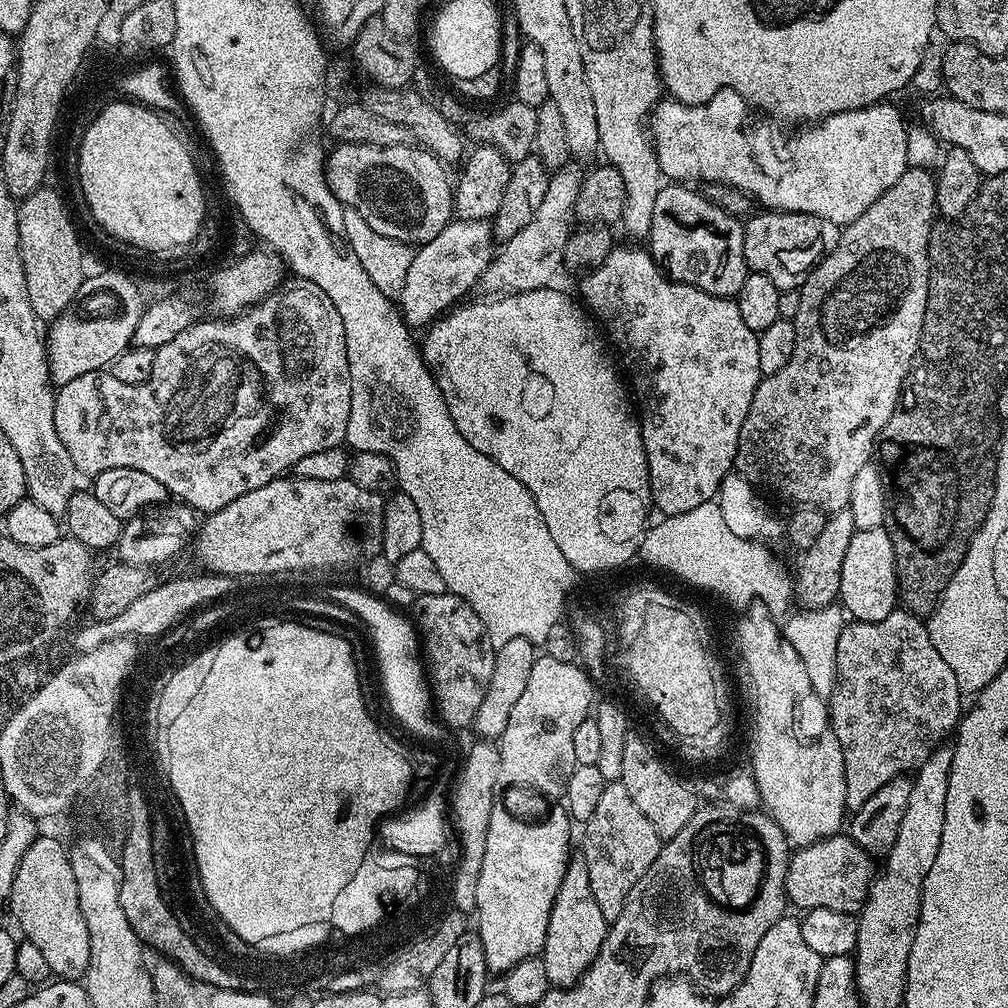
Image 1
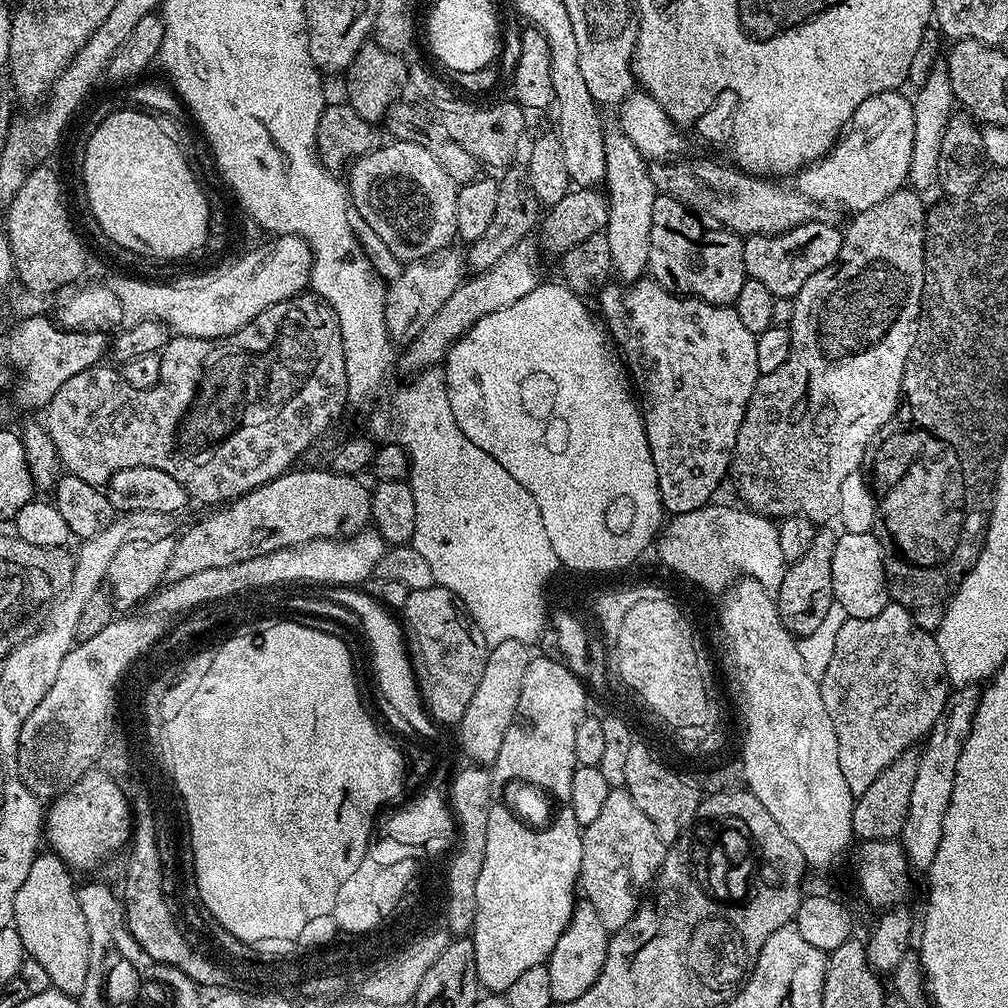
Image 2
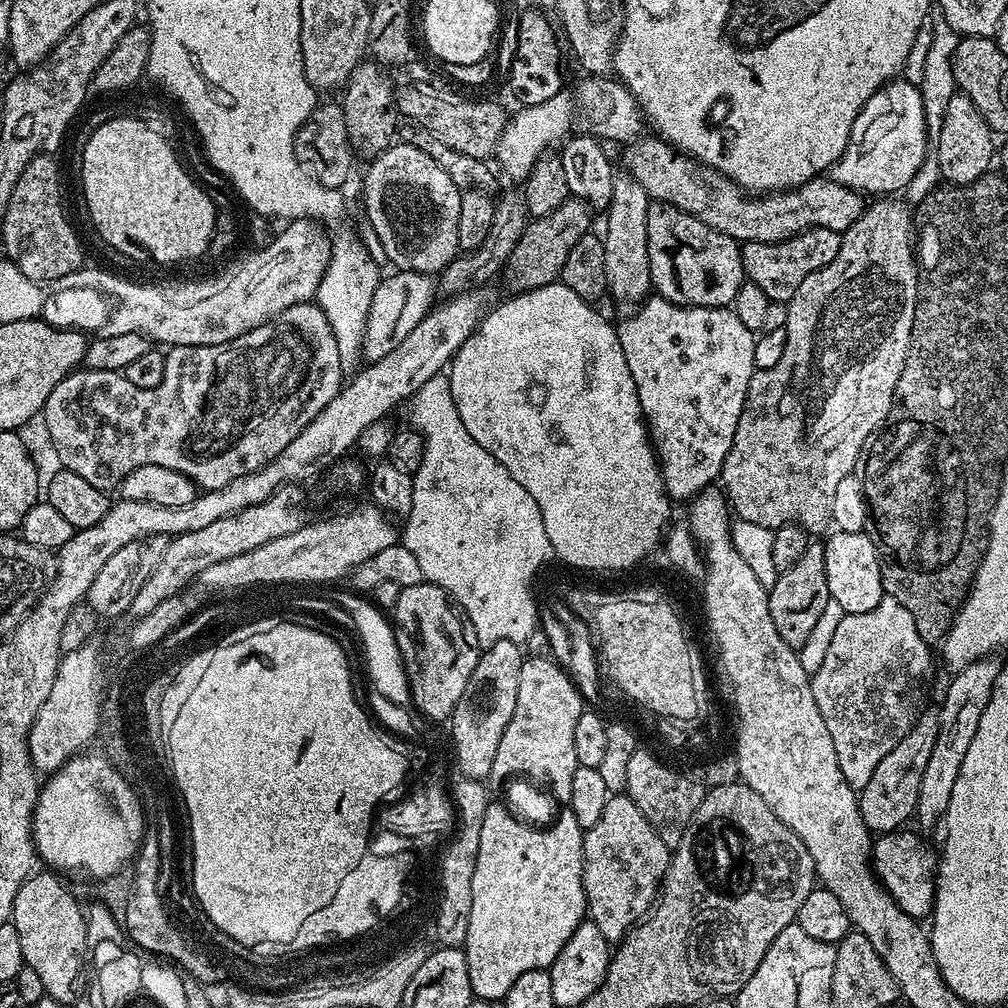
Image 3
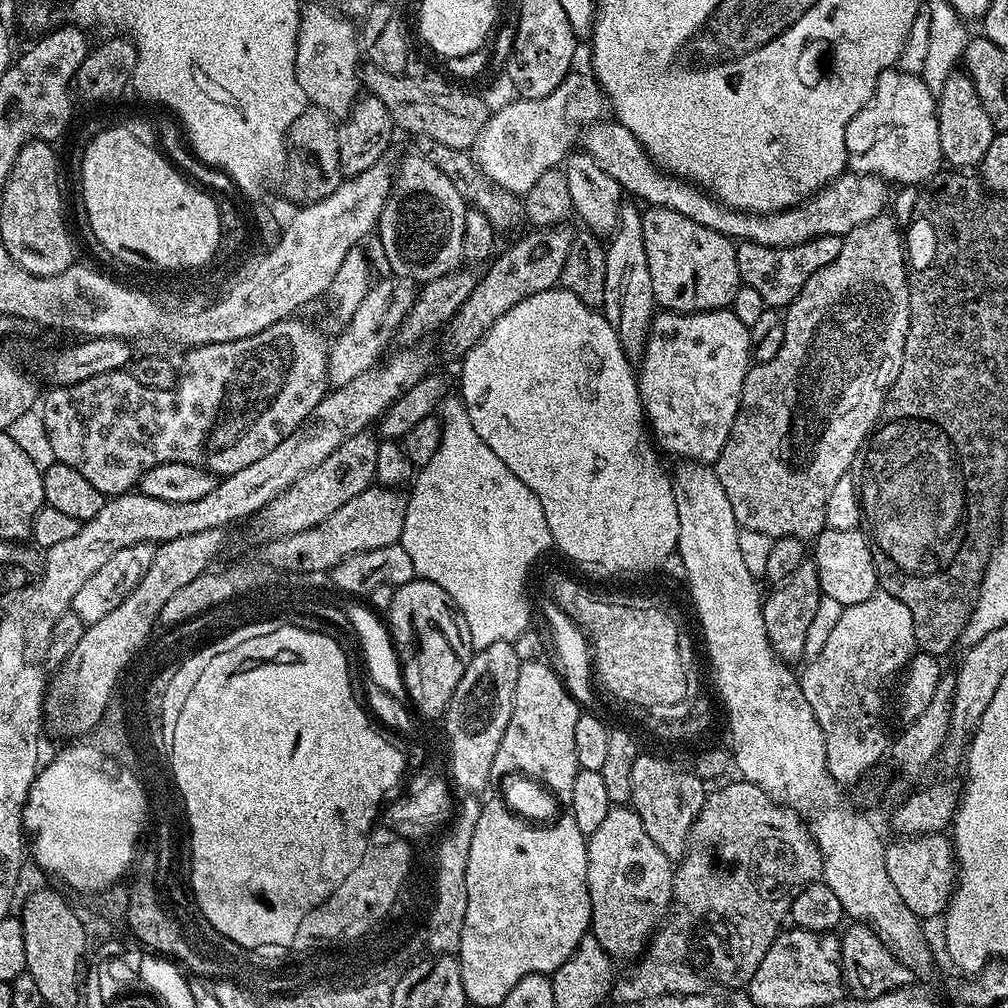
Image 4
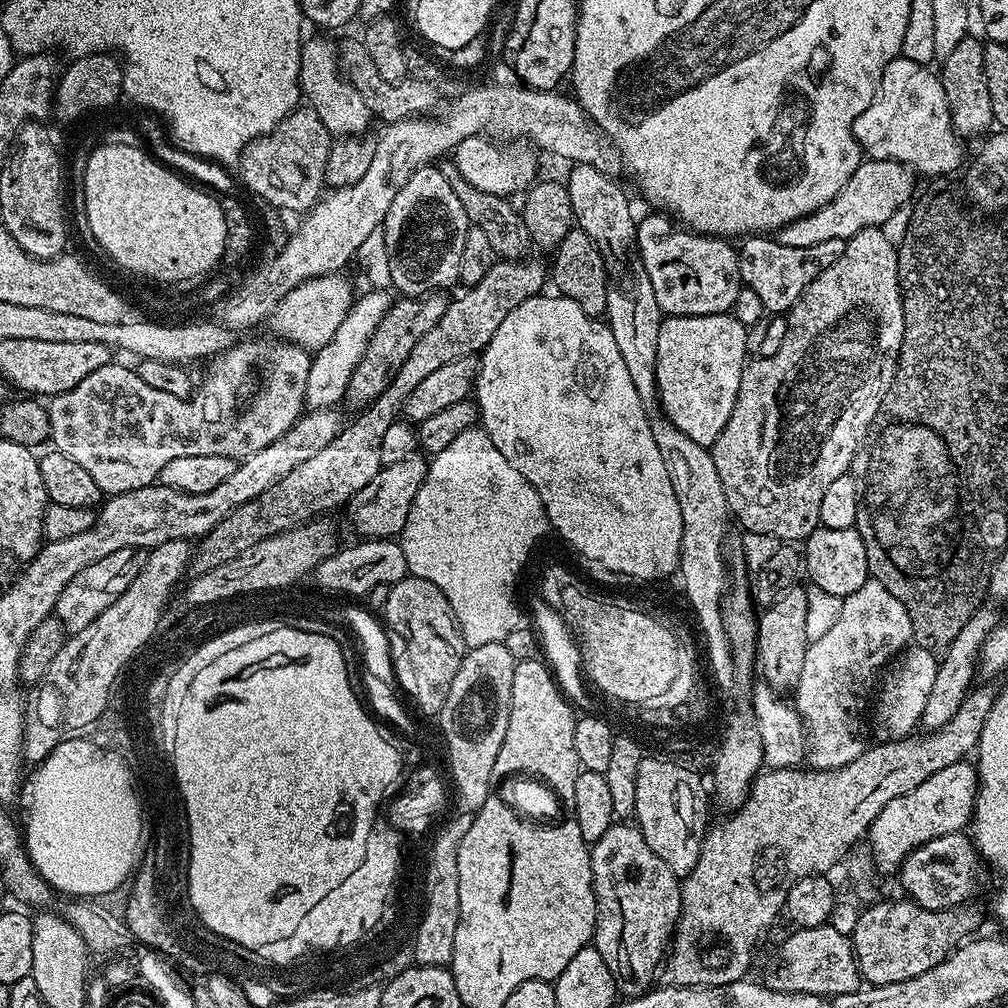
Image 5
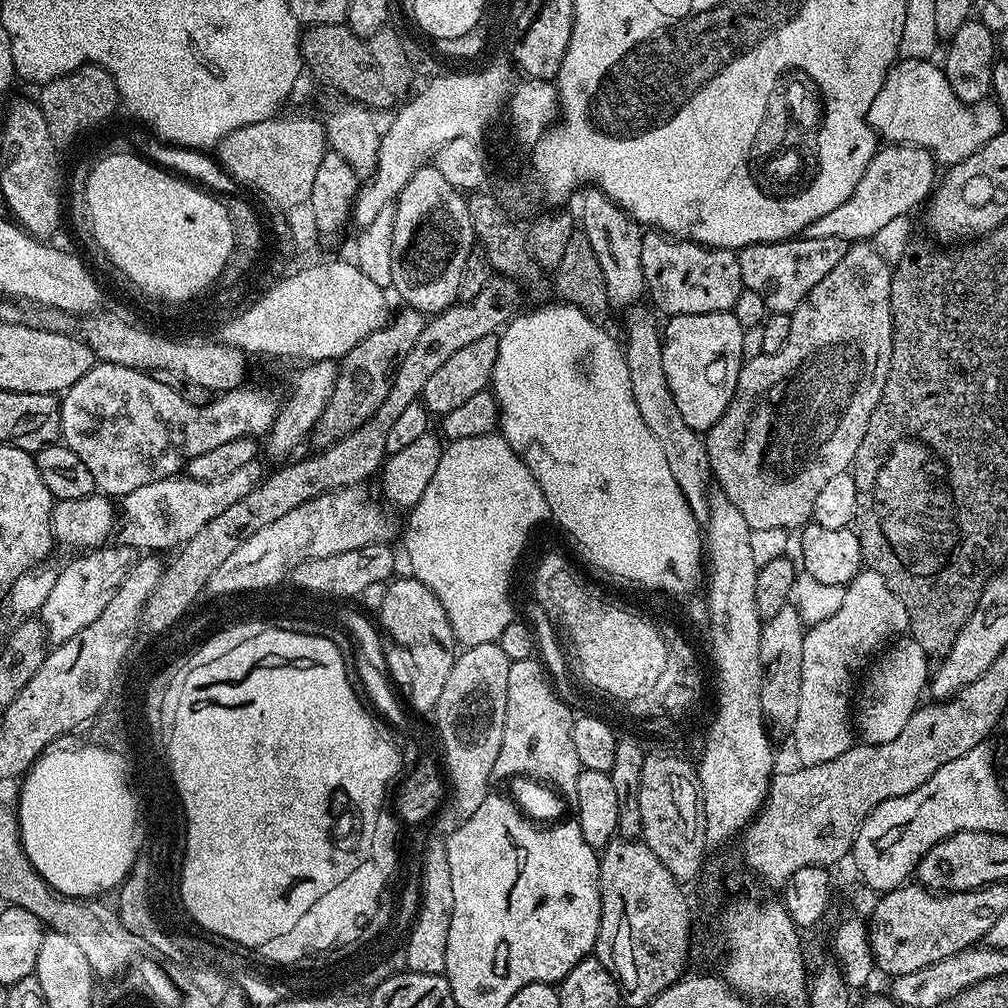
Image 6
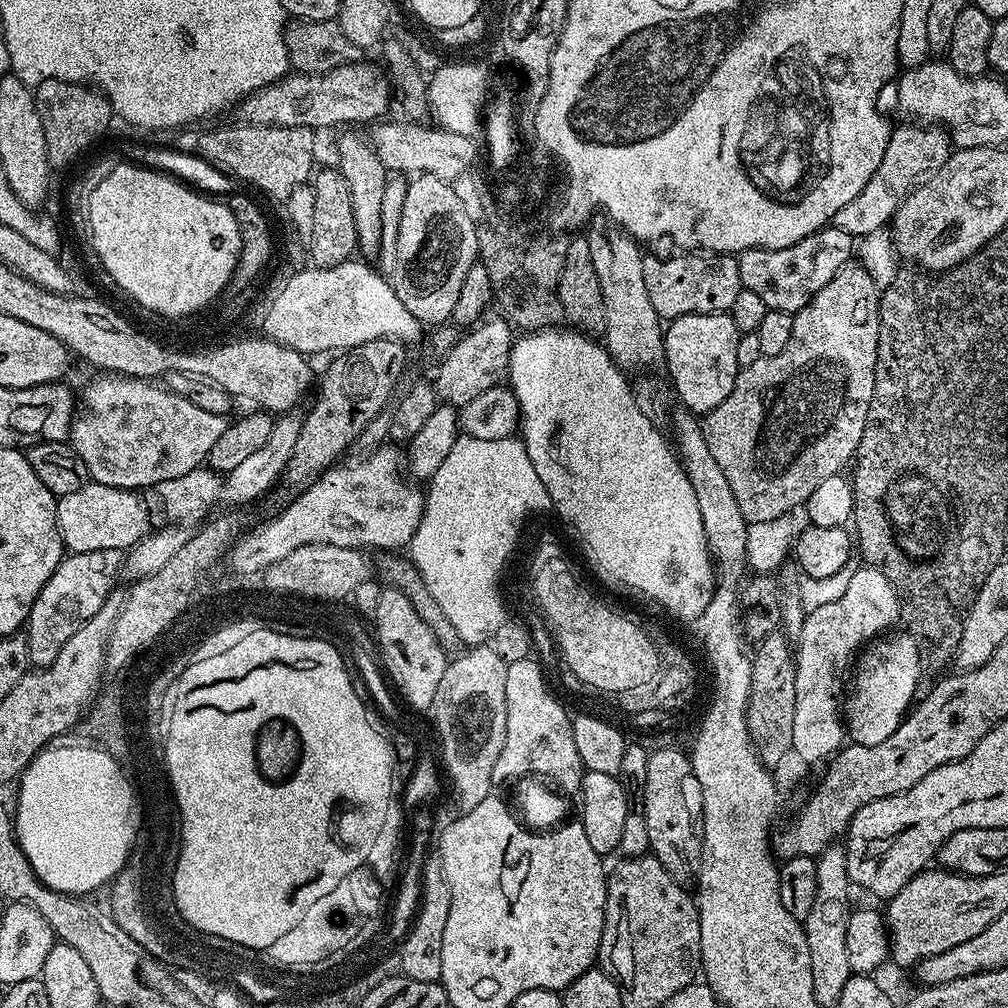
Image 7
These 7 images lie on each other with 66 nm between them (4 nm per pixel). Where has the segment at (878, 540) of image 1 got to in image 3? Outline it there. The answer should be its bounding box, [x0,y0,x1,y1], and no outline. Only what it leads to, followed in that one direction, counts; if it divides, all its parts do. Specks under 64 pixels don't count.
[823,531,886,614]

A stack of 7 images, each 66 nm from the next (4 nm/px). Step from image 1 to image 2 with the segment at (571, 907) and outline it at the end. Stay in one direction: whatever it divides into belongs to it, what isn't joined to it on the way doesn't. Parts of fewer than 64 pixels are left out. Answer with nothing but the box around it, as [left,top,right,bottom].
[547,899,610,1005]

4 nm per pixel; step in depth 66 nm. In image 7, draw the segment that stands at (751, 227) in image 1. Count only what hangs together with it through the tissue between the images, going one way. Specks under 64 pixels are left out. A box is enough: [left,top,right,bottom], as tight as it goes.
[736,226,854,314]

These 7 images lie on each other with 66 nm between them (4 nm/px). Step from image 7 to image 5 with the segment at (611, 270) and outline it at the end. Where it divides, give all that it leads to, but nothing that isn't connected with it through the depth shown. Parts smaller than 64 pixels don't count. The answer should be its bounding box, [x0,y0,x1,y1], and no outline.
[566,164,637,270]

